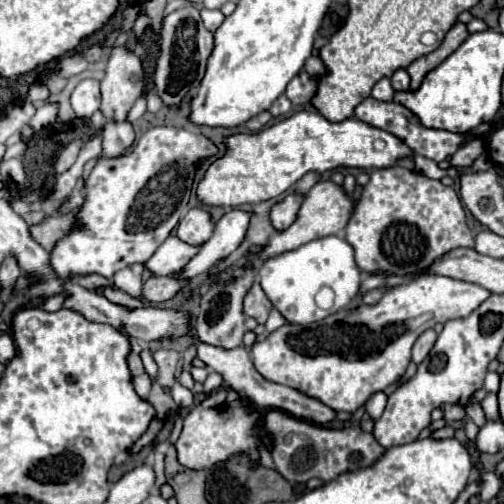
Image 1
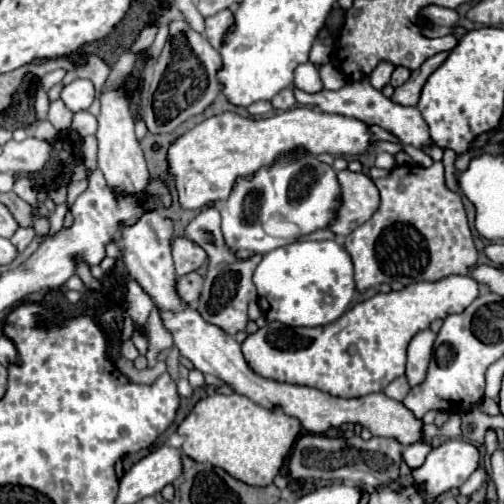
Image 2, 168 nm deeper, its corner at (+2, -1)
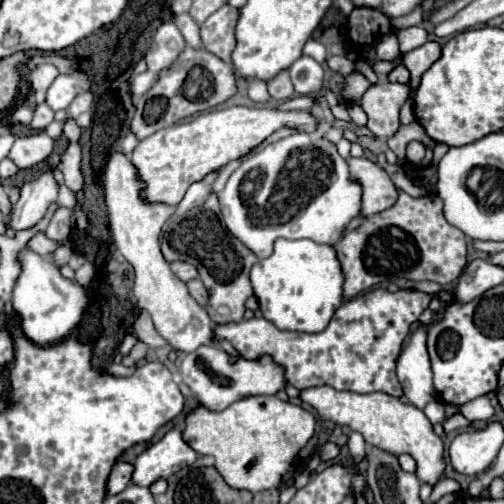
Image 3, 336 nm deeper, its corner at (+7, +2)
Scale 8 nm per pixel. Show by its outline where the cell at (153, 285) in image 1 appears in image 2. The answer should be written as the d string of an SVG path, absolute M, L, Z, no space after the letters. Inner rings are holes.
M189 273L185 277L177 279L177 293L181 293L181 299L187 303L197 303L203 289L203 277L199 273Z

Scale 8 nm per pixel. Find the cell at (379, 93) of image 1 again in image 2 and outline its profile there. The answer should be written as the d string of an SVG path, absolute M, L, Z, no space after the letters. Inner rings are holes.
M381 61L381 63L373 69L373 73L369 75L371 85L373 85L375 89L383 89L383 87L389 83L389 77L391 77L393 69L395 69L393 63L389 63L389 61Z

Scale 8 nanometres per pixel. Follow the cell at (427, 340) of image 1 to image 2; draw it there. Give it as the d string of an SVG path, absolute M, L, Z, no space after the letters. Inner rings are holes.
M423 329L411 339L411 343L407 347L405 377L411 387L421 385L425 381L429 359L433 353L433 341L435 341L435 333L431 329Z

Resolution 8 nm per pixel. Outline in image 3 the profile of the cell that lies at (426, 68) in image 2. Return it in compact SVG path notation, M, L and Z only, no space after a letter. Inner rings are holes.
M380 80L378 84L370 86L368 92L362 96L360 106L368 114L368 128L378 138L390 138L398 132L398 112L400 106L410 100L412 88L410 84L392 84L388 80Z

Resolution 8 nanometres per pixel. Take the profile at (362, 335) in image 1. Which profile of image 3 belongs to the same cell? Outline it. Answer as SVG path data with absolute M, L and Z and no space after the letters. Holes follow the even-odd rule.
M376 288L344 302L332 316L328 328L318 334L280 330L266 318L250 318L238 324L216 326L216 342L226 338L248 360L270 356L284 368L288 384L298 390L328 384L336 390L352 390L360 394L386 392L400 398L402 386L396 378L396 360L410 326L428 308L434 296L444 304L454 298L448 290L426 294L420 290L388 292Z

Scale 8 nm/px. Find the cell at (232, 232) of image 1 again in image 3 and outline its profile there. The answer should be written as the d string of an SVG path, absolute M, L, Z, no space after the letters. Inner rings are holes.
M296 132L288 138L268 144L254 156L246 158L232 172L224 190L218 194L218 200L228 232L236 236L240 242L244 242L258 258L266 258L272 254L272 244L278 238L308 238L318 244L336 244L342 238L344 226L358 216L360 196L362 190L358 184L350 180L348 164L344 158L338 156L336 146L320 136Z

